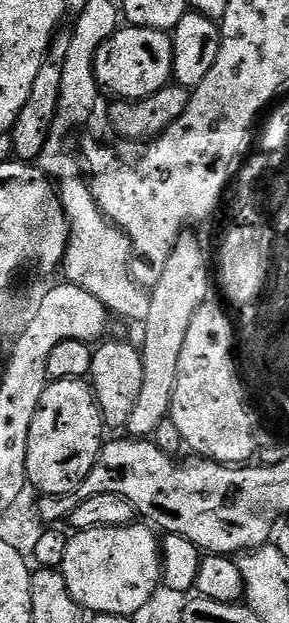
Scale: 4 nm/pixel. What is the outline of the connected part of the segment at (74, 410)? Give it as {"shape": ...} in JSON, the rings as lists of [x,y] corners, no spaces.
{"shape":[[[56,379],[47,382],[38,402],[36,417],[32,417],[32,429],[28,429],[28,457],[26,458],[26,482],[42,495],[67,495],[72,493],[88,477],[92,465],[104,442],[104,424],[93,386],[86,379]]]}

